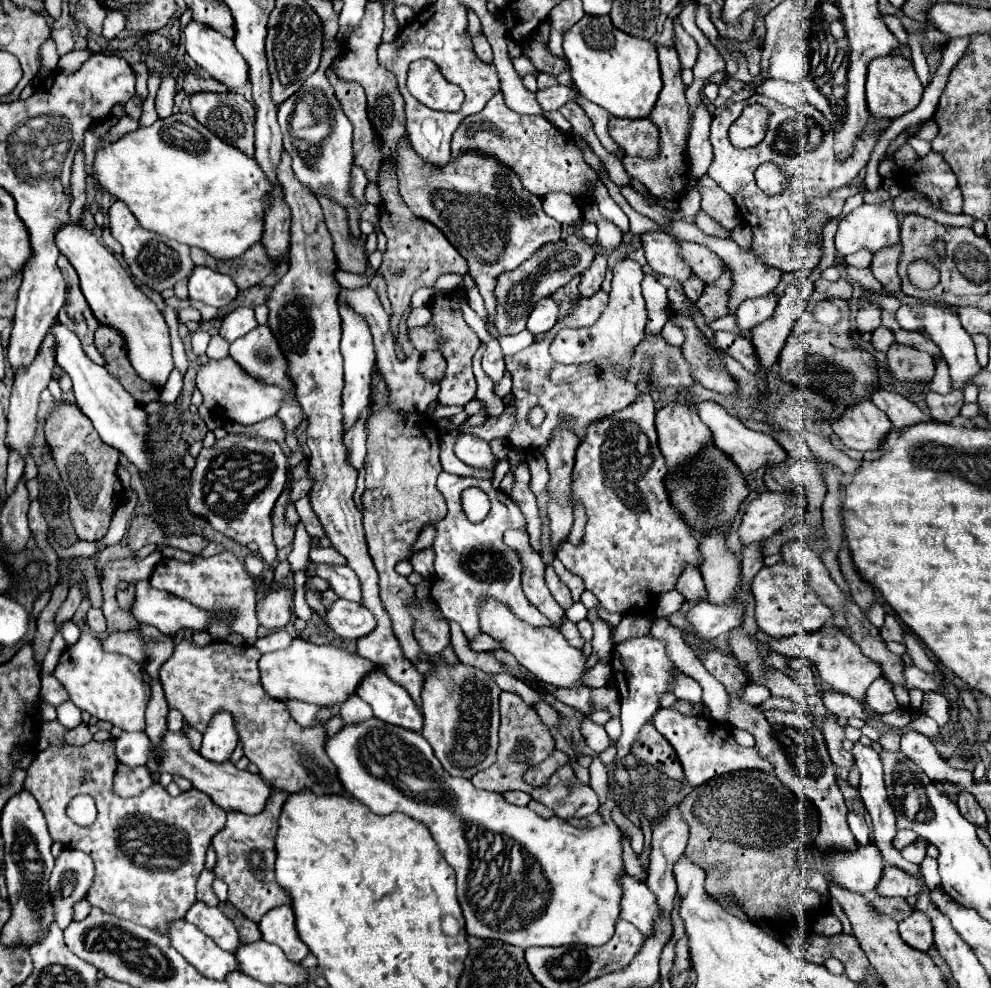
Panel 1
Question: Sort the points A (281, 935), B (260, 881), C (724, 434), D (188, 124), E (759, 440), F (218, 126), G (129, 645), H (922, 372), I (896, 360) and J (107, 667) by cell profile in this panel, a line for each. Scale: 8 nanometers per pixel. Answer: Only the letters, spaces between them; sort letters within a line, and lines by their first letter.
A
B
C E
D
F
G
H I
J

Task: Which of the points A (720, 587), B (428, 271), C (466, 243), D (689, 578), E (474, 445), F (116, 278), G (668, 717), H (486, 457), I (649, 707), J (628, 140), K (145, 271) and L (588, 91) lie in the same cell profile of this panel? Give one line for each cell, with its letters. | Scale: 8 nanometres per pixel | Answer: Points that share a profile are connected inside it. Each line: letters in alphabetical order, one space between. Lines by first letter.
A
B
C
D
E H
F
G
I
J
K
L

